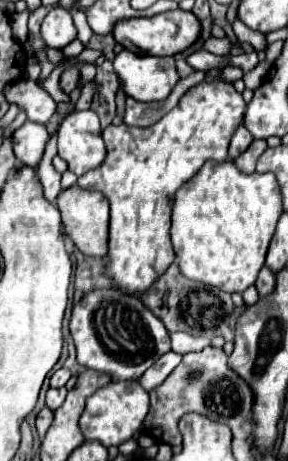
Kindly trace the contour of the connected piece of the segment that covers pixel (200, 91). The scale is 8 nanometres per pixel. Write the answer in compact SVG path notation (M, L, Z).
M210 70L206 80L194 88L190 88L162 120L148 128L136 128L126 124L110 124L102 130L102 138L106 142L108 154L102 168L88 172L78 178L78 186L84 190L102 192L110 202L110 230L108 230L108 264L104 268L104 276L114 282L114 288L122 294L146 292L172 264L174 250L170 244L170 214L172 214L172 198L176 190L190 180L206 160L226 160L228 144L234 128L242 122L246 112L246 102L242 94L234 90L232 84L220 82L216 78L218 70Z

